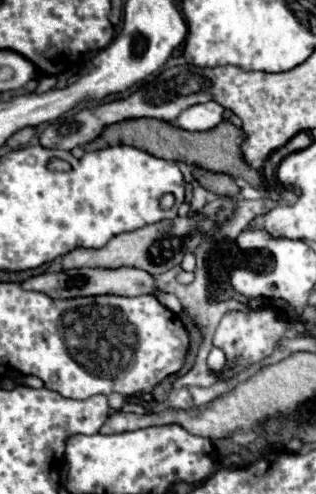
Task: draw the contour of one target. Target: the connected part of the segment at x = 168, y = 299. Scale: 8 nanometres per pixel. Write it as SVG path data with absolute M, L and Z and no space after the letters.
M161 292L161 294L157 294L157 300L161 302L161 304L165 304L169 310L173 310L175 314L179 314L183 308L181 308L181 304L179 304L179 300L173 296L173 294L167 294L167 292Z

